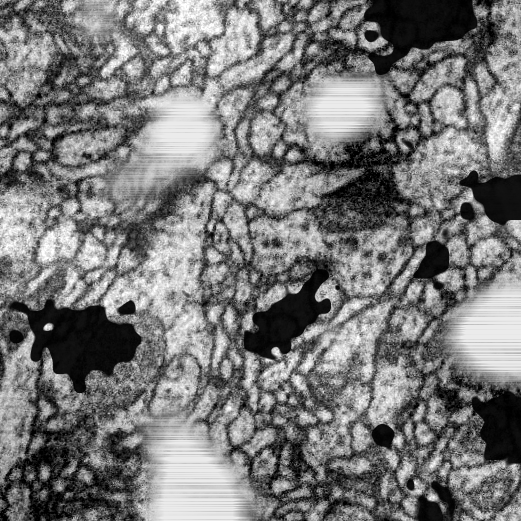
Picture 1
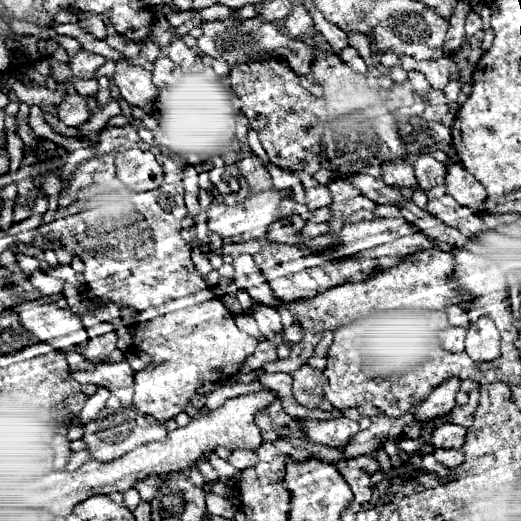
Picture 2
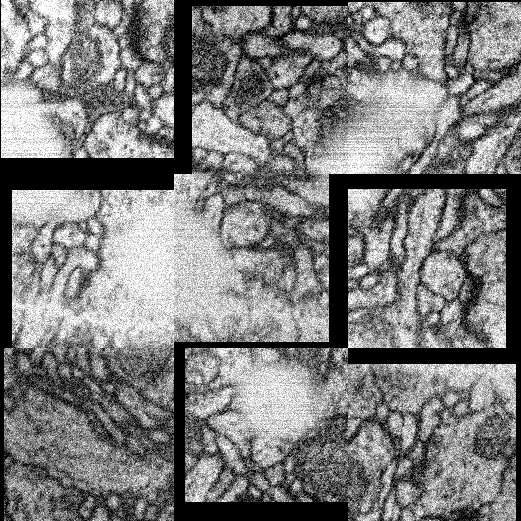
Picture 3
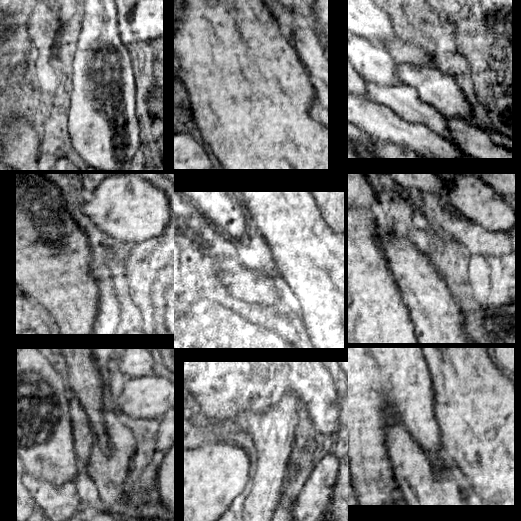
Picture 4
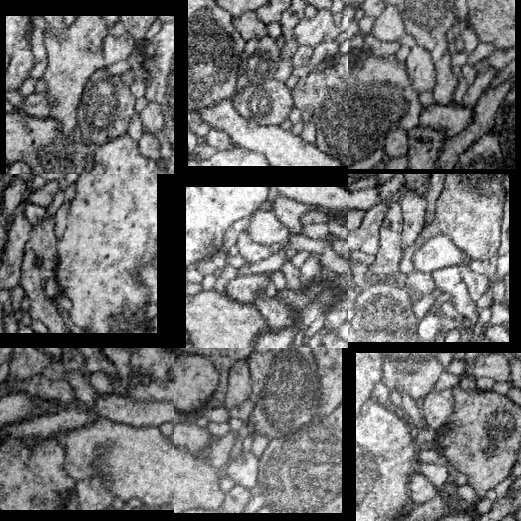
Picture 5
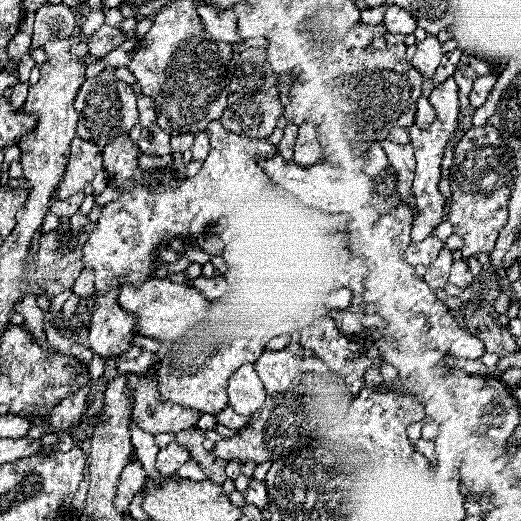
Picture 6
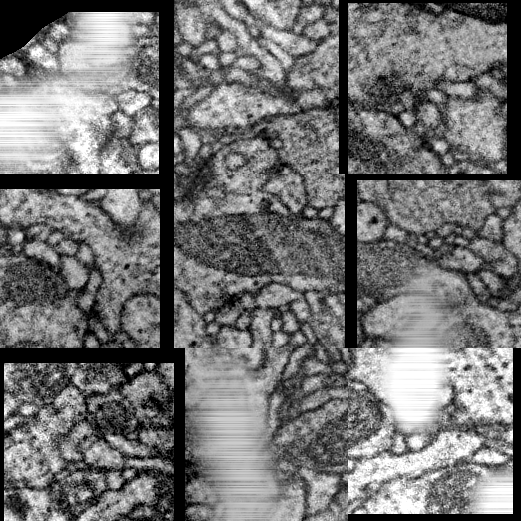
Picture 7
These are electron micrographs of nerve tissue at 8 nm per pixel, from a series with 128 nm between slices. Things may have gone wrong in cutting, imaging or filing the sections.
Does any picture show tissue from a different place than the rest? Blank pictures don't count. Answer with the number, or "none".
4

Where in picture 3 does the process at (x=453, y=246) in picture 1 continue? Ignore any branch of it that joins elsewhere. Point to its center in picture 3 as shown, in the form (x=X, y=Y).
(x=487, y=152)

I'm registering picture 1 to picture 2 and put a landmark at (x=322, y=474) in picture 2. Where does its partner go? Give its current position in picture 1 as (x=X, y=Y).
(x=245, y=39)

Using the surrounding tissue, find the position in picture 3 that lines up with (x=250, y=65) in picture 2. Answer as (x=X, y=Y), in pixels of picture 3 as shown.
(x=341, y=428)

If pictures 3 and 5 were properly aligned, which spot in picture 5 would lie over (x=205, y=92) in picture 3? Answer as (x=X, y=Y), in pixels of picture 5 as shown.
(x=210, y=79)

